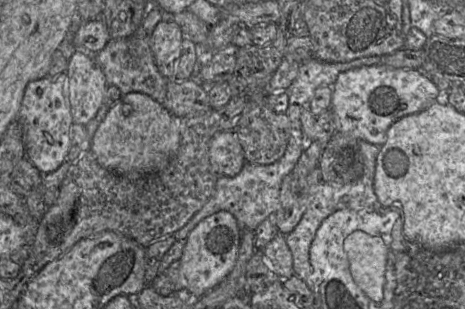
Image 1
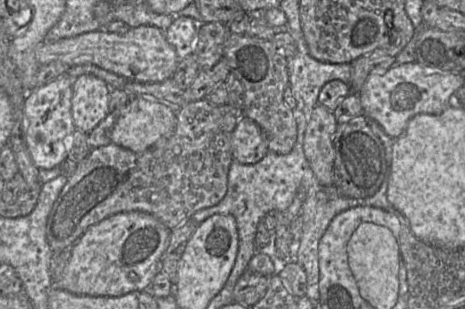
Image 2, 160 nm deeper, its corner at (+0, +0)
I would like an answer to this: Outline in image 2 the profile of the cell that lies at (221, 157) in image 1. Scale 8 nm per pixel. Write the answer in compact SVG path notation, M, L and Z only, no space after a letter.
M242 116L232 132L232 160L241 164L254 164L268 151L267 139L262 130L252 119Z

